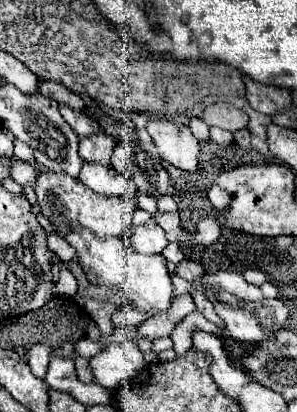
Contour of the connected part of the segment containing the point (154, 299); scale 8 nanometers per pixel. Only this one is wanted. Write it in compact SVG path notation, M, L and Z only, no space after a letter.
M81 227L81 229L71 229L65 235L67 243L71 243L77 249L77 261L91 273L97 281L103 285L117 285L123 293L133 297L133 303L139 311L151 311L151 315L163 313L171 305L171 279L169 271L165 267L165 257L163 255L141 255L135 253L129 245L127 239L123 237L105 237L103 241L95 237L93 231Z

